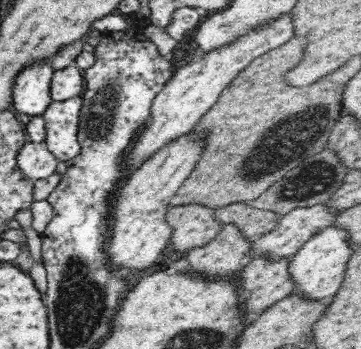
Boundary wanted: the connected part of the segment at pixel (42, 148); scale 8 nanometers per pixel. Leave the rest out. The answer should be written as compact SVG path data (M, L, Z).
M28 141L18 155L21 171L28 178L38 181L56 173L59 159L47 149L46 144L36 144Z

